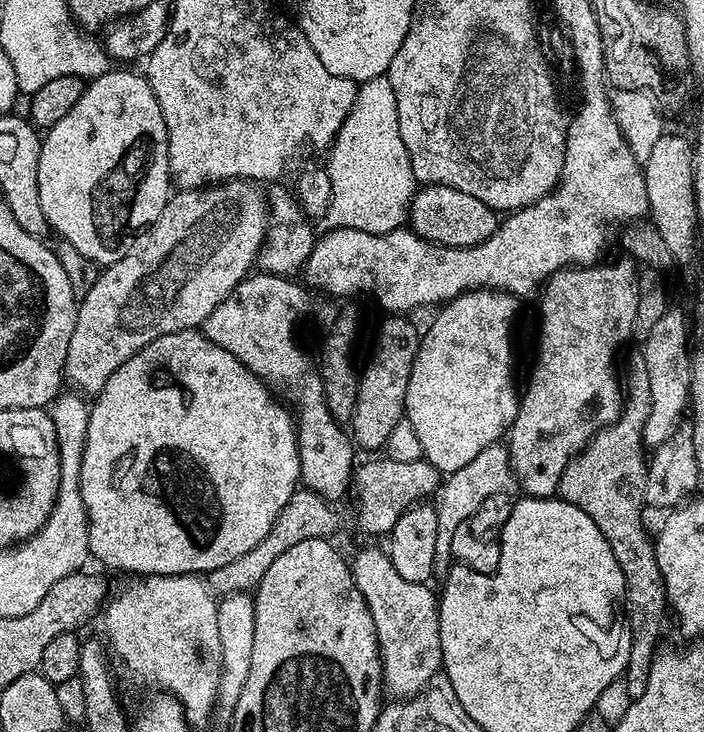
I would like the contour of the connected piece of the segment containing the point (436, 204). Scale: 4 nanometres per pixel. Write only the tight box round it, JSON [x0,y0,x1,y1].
[406,184,498,248]

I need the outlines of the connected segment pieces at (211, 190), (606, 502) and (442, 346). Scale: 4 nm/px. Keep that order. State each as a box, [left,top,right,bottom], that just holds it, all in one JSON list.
[[63,182,269,393],[558,350,669,698],[404,288,521,474]]

